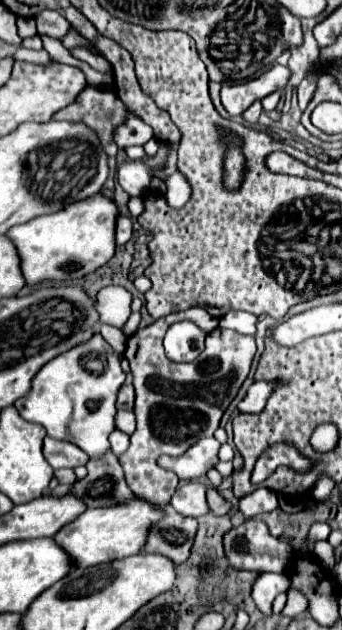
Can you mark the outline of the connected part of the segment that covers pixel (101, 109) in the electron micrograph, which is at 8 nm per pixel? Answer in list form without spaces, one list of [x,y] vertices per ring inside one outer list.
[[[88,86],[74,104],[54,114],[54,120],[88,124],[96,134],[100,134],[102,144],[106,146],[106,154],[114,158],[118,152],[118,146],[114,142],[114,130],[126,124],[126,116],[128,110],[124,102],[116,96],[116,92],[104,92]]]

